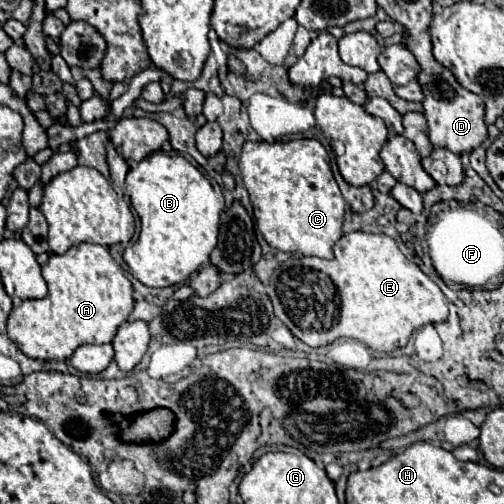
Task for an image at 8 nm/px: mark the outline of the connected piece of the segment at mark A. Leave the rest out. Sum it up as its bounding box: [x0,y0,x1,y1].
[8,244,132,360]

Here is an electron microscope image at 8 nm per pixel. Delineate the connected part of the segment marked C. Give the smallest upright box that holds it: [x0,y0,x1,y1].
[240,140,346,260]

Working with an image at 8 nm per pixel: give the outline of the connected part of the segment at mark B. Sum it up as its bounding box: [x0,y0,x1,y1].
[124,152,224,288]

